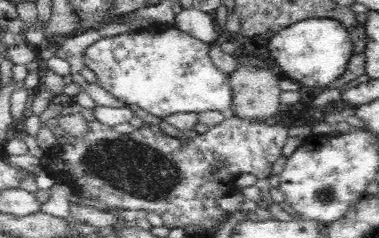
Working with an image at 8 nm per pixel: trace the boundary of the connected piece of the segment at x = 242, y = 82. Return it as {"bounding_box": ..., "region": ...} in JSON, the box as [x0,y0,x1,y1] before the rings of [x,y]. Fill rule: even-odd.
{"bounding_box":[228,54,282,122],"region":[[[239,54],[237,70],[228,75],[232,89],[232,114],[245,122],[265,121],[275,116],[282,105],[279,103],[280,79],[274,69],[254,68],[249,63],[241,63]]]}

